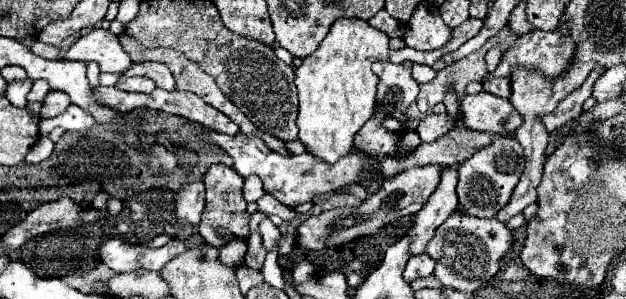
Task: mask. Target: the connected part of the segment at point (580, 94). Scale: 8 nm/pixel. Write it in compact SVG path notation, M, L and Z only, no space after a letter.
M601 65L595 67L595 69L589 73L587 81L585 81L581 87L577 87L571 95L567 95L567 97L557 105L557 109L555 109L553 113L541 117L543 125L547 127L547 131L555 131L557 127L565 125L567 121L571 121L571 119L575 119L575 117L579 117L579 115L583 113L583 103L585 103L587 97L591 97L593 85L595 85L595 81L597 81L603 73L605 73L605 67L601 67Z

